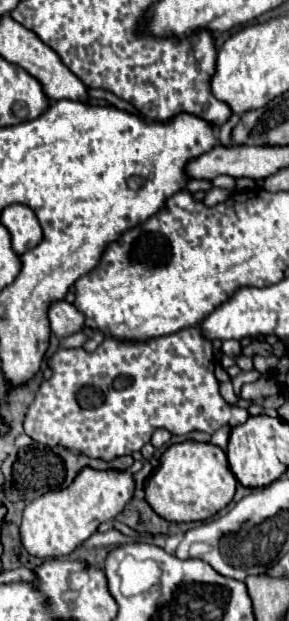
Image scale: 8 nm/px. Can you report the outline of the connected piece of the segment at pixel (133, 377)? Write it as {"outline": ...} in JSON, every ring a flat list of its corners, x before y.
{"outline":[[191,326,191,328,183,328,175,334,169,334,169,336,161,336,161,338,153,338,153,340,145,340,145,342,119,342,119,340,113,340,113,338,105,338,103,344,95,350,95,352,85,352,83,348,73,348,73,350,65,350,65,348,59,348,51,358,49,358,49,366,53,368,53,374,49,380,43,380,39,390,37,390,37,396,33,400,33,404,29,406,27,410,27,418,25,418,25,434,31,436,33,440,41,442,41,444,47,444,47,446,63,446,63,448,69,448,69,450,75,450,75,452,81,452,81,454,87,454,89,458,101,458,101,460,115,460,119,456,127,456,127,454,133,454,137,450,141,450,153,436,153,432,157,428,165,428,169,430,171,434,189,434,193,430,199,430,199,432,207,432,207,434,213,434,215,430,219,430,221,426,239,426,243,424,249,414,245,408,239,408,239,406,231,406,227,404,221,394,219,394,219,382,215,378,215,356,213,356,213,348,209,344,209,340,205,340,199,332,199,326]]}

